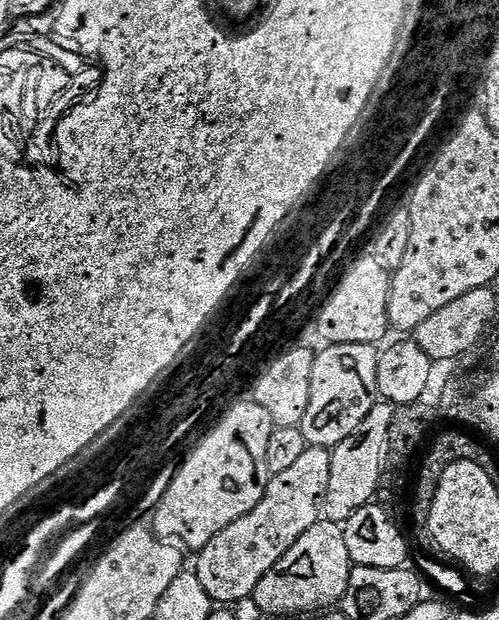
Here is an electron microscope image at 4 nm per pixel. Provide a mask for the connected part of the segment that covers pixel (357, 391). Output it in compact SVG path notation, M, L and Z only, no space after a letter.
M329 344L316 352L314 374L310 376L310 406L306 406L306 418L298 425L302 434L306 434L306 442L313 448L335 448L338 442L350 438L358 426L370 414L370 410L378 403L376 383L378 382L378 366L380 352L376 344Z

